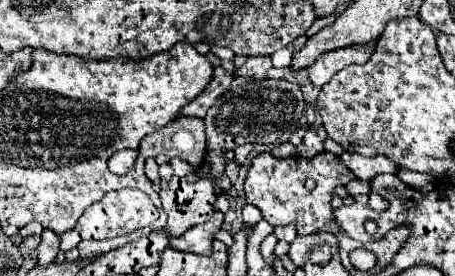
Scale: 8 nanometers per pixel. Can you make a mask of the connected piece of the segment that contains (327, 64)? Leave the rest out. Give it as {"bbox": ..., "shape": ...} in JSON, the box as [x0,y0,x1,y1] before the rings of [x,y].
{"bbox":[305,41,375,87],"shape":[[[375,41],[359,47],[341,47],[335,51],[325,51],[313,65],[305,69],[313,87],[323,87],[337,71],[353,63],[365,63],[375,49]]]}

